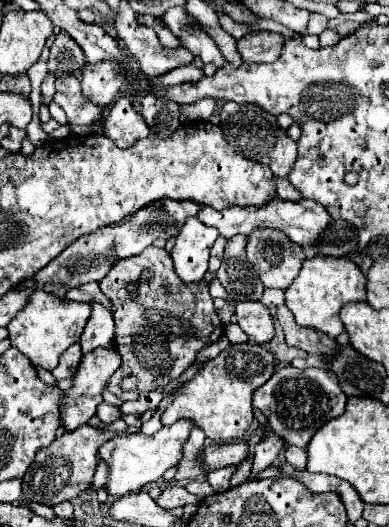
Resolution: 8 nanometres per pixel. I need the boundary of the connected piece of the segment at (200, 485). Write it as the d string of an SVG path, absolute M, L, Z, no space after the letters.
M205 480L191 481L185 486L185 488L188 492L199 496L201 499L215 493L213 488Z

